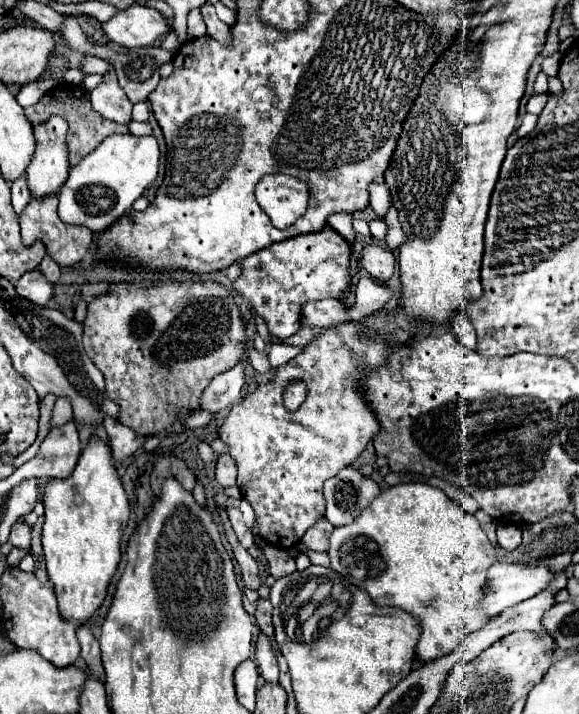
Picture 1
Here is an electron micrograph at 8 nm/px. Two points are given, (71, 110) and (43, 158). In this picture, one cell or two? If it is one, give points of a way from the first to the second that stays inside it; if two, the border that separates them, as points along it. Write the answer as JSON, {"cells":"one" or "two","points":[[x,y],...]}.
{"cells":"two","points":[[33,126],[39,126],[55,115],[66,119],[66,122],[69,124],[66,146],[68,147],[69,165],[71,167]]}

